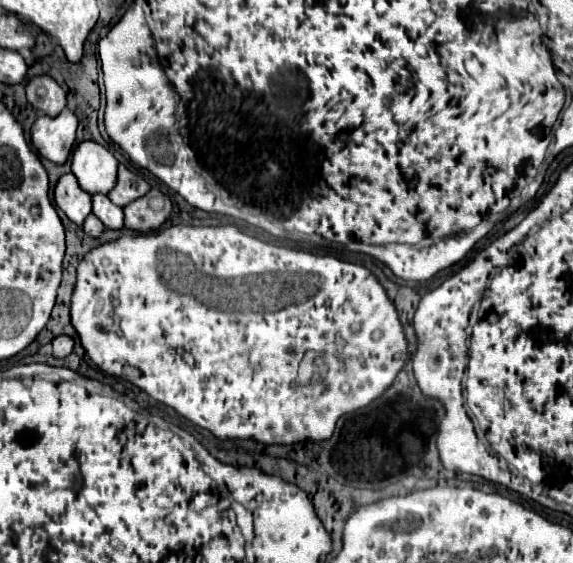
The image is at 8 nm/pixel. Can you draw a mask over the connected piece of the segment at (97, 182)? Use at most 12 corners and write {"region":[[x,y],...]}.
{"region":[[85,141],[73,151],[71,171],[89,195],[109,195],[117,159]]}

